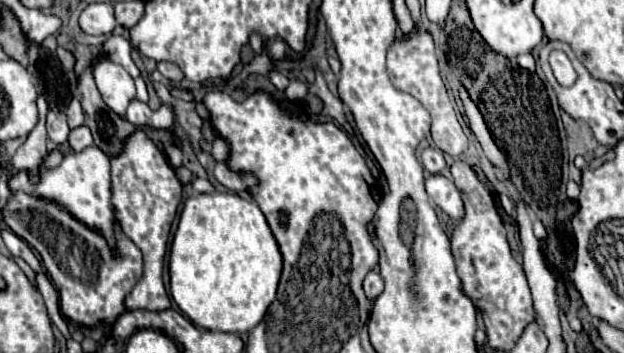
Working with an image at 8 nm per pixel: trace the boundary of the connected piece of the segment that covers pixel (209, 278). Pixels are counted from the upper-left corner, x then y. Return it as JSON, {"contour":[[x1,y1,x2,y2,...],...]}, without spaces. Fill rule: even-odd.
{"contour":[[197,194,185,200,169,254,171,296,197,326,215,332,249,332,275,300,283,258,263,212,237,194]]}

